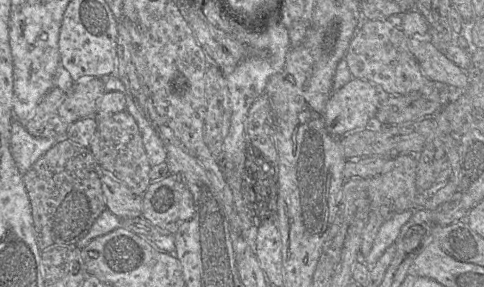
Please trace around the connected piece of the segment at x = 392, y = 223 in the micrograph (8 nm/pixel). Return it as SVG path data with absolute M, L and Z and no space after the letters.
M411 209L395 213L388 217L380 226L372 248L364 262L368 266L374 265L382 254L395 242L401 228L408 222L415 211Z

